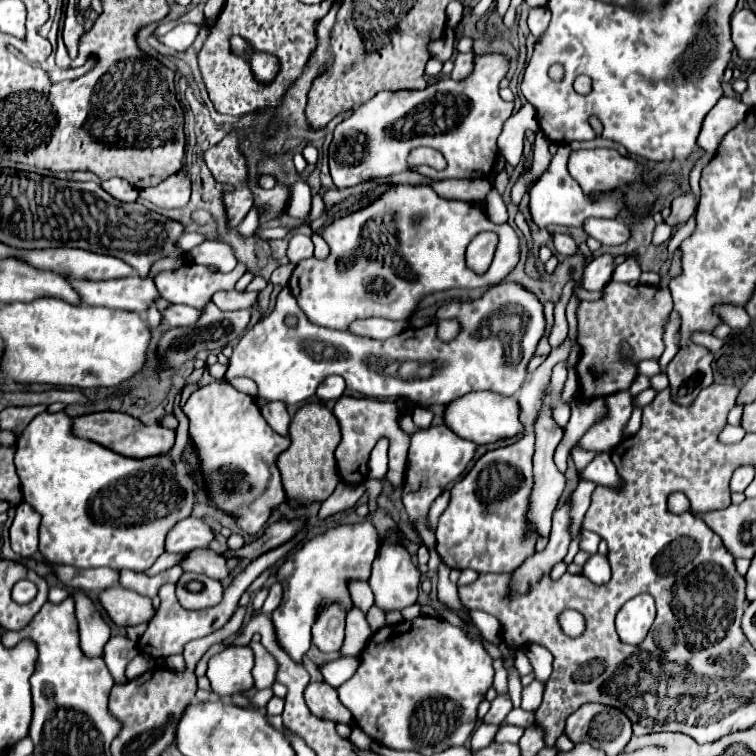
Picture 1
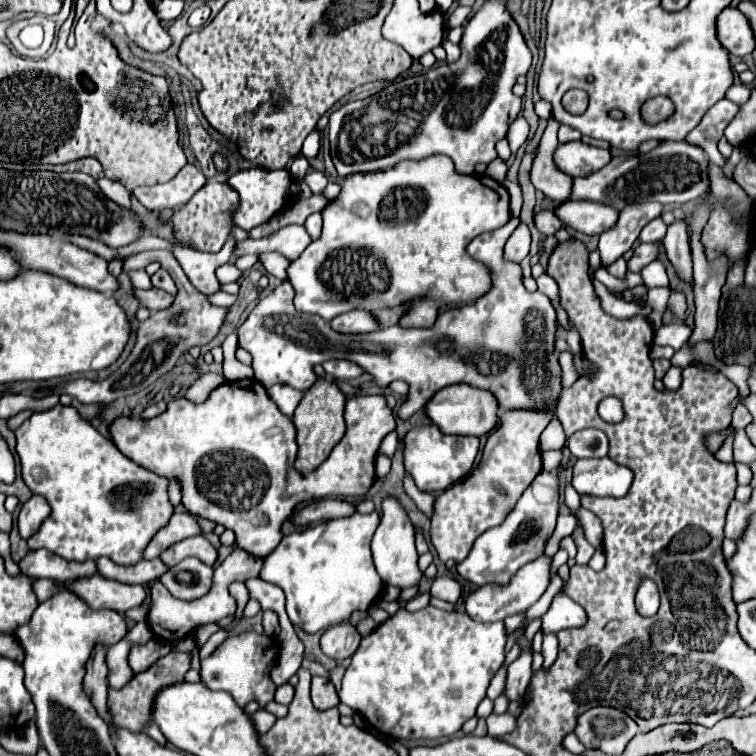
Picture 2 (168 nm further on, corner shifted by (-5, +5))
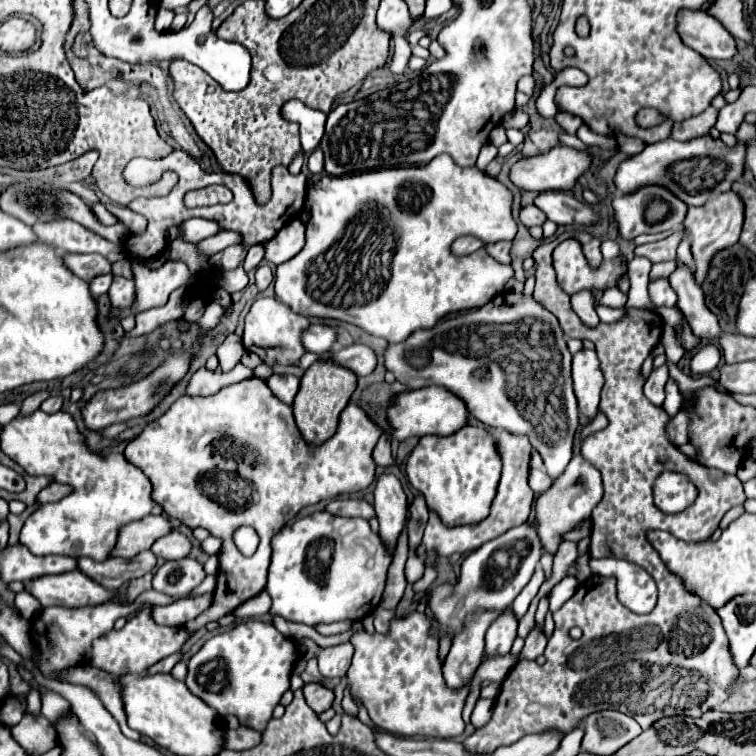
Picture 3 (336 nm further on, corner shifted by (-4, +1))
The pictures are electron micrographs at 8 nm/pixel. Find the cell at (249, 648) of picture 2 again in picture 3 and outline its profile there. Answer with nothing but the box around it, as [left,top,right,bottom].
[186,620,298,732]

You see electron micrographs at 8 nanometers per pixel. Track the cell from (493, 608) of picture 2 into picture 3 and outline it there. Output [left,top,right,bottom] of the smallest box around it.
[444,610,502,688]

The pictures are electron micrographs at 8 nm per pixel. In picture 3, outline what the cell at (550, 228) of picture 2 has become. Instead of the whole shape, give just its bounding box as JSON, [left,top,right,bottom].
[520,204,548,228]

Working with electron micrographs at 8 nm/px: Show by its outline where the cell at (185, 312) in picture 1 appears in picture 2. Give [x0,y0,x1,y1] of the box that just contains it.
[133,288,173,312]

